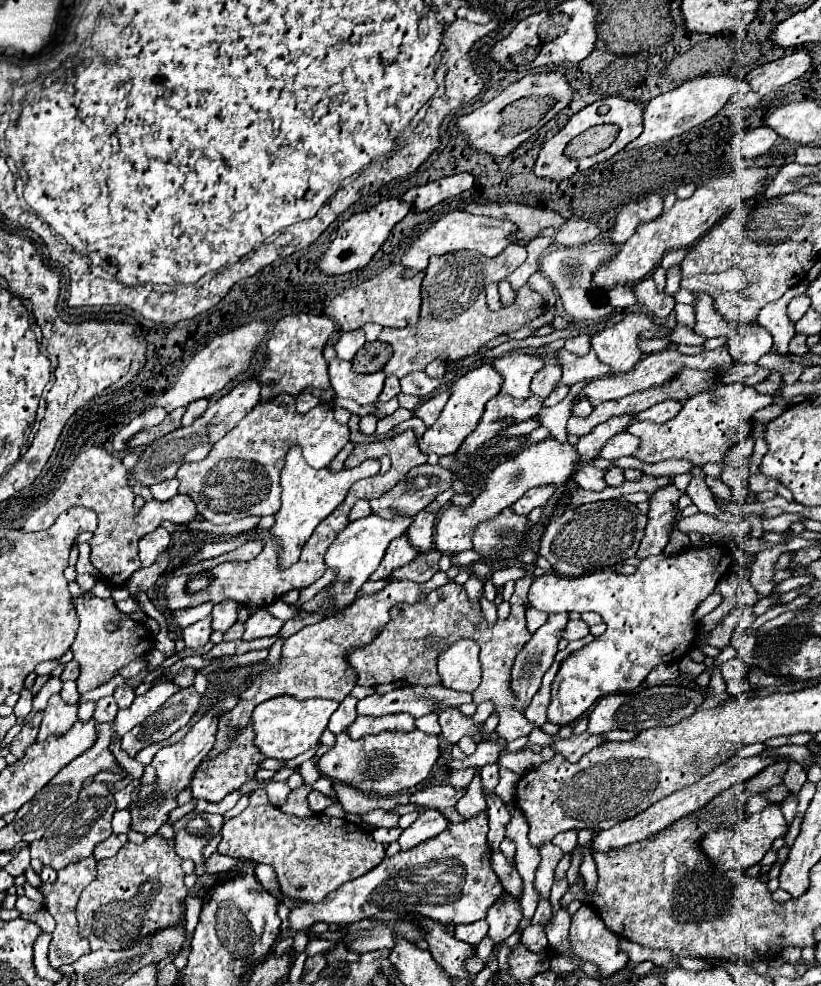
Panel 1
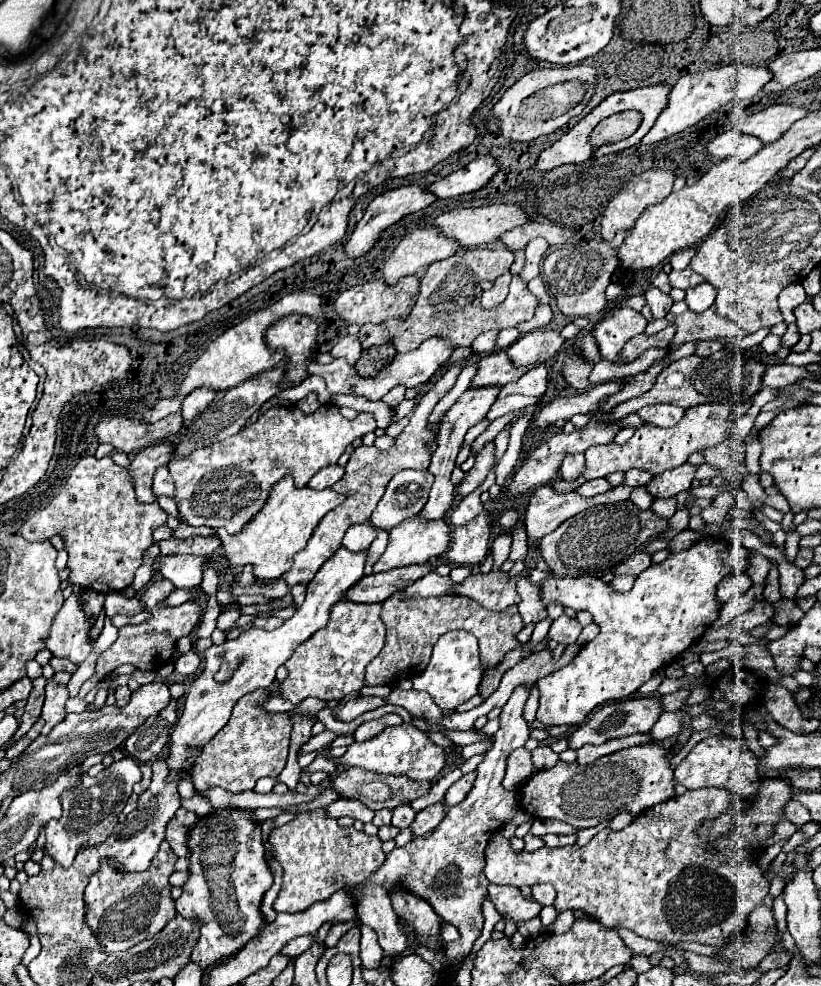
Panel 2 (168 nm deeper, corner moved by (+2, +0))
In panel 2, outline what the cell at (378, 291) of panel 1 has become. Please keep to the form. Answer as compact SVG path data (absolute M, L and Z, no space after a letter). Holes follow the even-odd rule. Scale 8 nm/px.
M408 276L404 280L400 280L396 286L388 286L384 284L384 280L372 280L372 282L366 282L362 286L354 286L346 292L342 292L338 296L338 300L334 302L334 308L338 312L340 318L344 318L348 324L380 324L380 322L386 322L388 318L406 318L412 310L412 306L416 304L418 300L418 278L416 276Z

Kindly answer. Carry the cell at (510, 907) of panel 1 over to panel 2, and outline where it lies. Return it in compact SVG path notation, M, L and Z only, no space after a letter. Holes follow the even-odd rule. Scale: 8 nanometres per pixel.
M490 884L488 886L488 896L494 902L496 910L500 914L510 916L514 922L536 918L540 914L540 910L544 908L534 898L524 898L520 888L516 888L516 886L496 886L496 884Z

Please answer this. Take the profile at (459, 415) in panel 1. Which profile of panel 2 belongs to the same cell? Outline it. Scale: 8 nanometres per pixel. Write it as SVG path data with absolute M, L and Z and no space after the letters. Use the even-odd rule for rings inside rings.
M504 350L492 352L480 360L478 374L472 382L472 388L484 386L506 386L508 382L516 382L530 368L516 368Z

